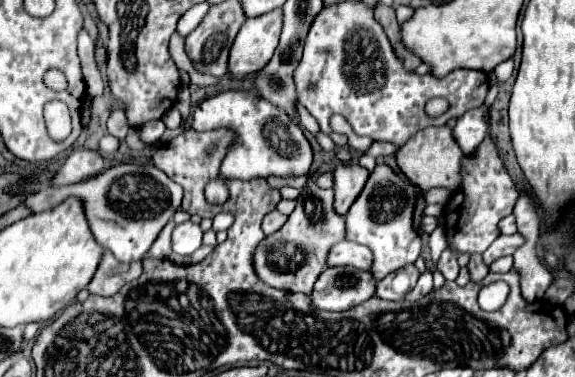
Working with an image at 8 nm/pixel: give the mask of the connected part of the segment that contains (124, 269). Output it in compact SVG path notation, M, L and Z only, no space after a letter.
M104 251L100 265L94 273L94 279L90 281L88 289L92 293L110 297L114 295L122 285L130 283L132 279L138 279L142 273L142 265L140 261L134 263L120 263L110 251Z

